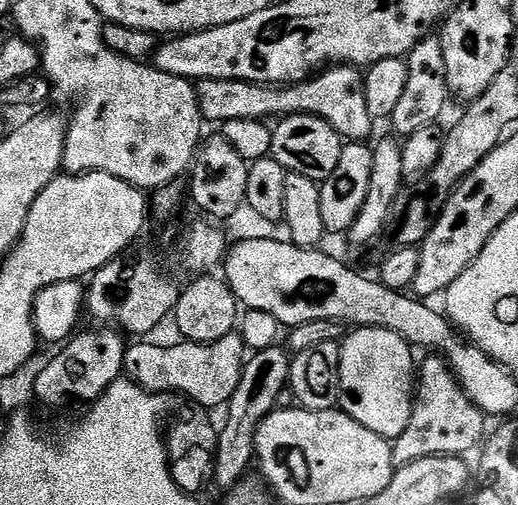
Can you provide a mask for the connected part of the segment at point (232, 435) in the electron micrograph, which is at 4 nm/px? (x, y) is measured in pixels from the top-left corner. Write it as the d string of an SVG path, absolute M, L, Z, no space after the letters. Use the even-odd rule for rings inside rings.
M275 345L266 347L263 350L255 351L245 358L240 368L239 381L233 390L230 400L226 404L226 419L224 425L221 424L218 432L218 443L214 450L214 458L212 460L212 479L225 489L235 486L239 480L245 475L249 463L253 462L254 456L254 433L257 431L258 424L262 419L266 418L271 411L275 410L275 401L281 391L285 390L287 381L289 380L290 361L289 354L283 353L281 346Z

